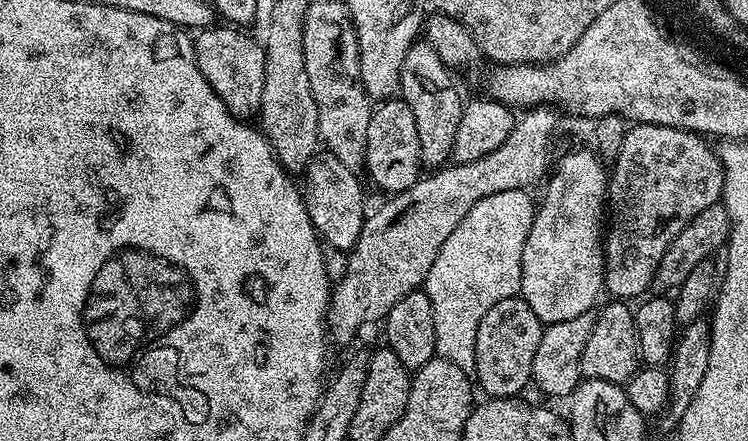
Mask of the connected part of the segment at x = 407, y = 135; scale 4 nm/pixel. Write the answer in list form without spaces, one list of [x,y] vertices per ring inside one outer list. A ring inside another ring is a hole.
[[[389,98],[373,107],[370,127],[366,129],[364,167],[366,176],[369,176],[384,194],[404,192],[421,179],[418,125],[414,120],[414,111],[410,110],[410,106],[401,98]]]

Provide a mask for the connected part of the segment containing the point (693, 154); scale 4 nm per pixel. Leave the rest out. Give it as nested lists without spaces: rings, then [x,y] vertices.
[[[639,122],[629,127],[611,165],[606,193],[606,208],[609,213],[612,211],[612,221],[609,224],[607,221],[606,239],[603,241],[604,286],[609,297],[625,302],[643,297],[652,288],[652,279],[670,242],[674,242],[674,238],[678,238],[684,227],[698,218],[706,206],[721,203],[724,195],[724,167],[717,149],[707,143],[711,144],[703,135],[688,132],[684,128]]]

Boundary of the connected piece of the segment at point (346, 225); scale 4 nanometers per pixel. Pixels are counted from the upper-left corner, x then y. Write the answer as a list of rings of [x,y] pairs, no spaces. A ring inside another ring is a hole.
[[[317,154],[304,169],[302,179],[304,205],[321,241],[332,250],[351,250],[358,242],[358,234],[362,234],[366,215],[364,188],[360,185],[361,177],[342,166],[342,162],[338,162],[336,156]]]

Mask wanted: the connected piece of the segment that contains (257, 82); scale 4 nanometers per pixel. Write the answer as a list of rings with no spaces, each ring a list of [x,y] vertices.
[[[213,26],[202,28],[195,33],[192,45],[196,51],[196,61],[198,70],[202,70],[202,78],[210,82],[214,94],[222,98],[226,110],[230,110],[232,116],[241,118],[252,118],[260,111],[262,102],[262,82],[266,82],[266,62],[264,61],[264,45],[259,39],[255,40],[252,36],[247,36],[247,31],[241,30],[236,26]]]

